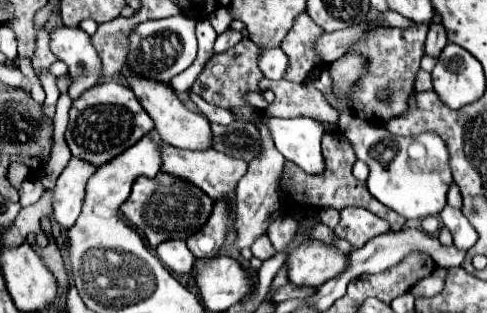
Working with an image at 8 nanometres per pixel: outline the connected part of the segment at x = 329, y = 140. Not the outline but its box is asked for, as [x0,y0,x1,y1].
[284,133,406,231]

